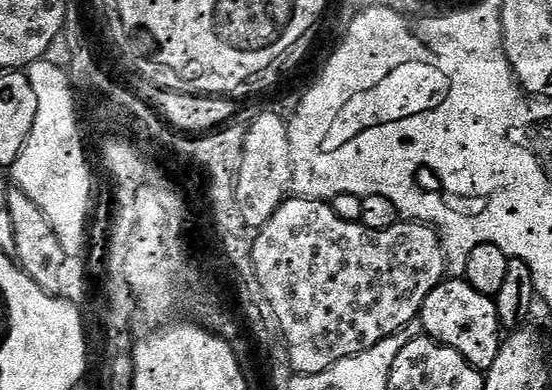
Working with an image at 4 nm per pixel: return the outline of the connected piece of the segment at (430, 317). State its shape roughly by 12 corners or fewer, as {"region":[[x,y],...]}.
{"region":[[467,280],[426,296],[418,322],[481,372],[500,351],[495,297]]}

